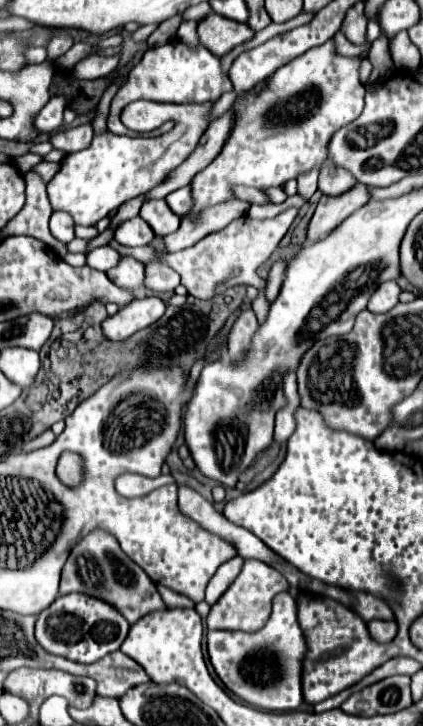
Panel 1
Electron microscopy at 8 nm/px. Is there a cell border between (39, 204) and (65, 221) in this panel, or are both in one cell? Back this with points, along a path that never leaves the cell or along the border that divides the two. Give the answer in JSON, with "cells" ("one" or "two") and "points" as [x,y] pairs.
{"cells":"two","points":[[54,211],[49,222],[51,234],[57,240],[60,240],[63,244],[66,245]]}

